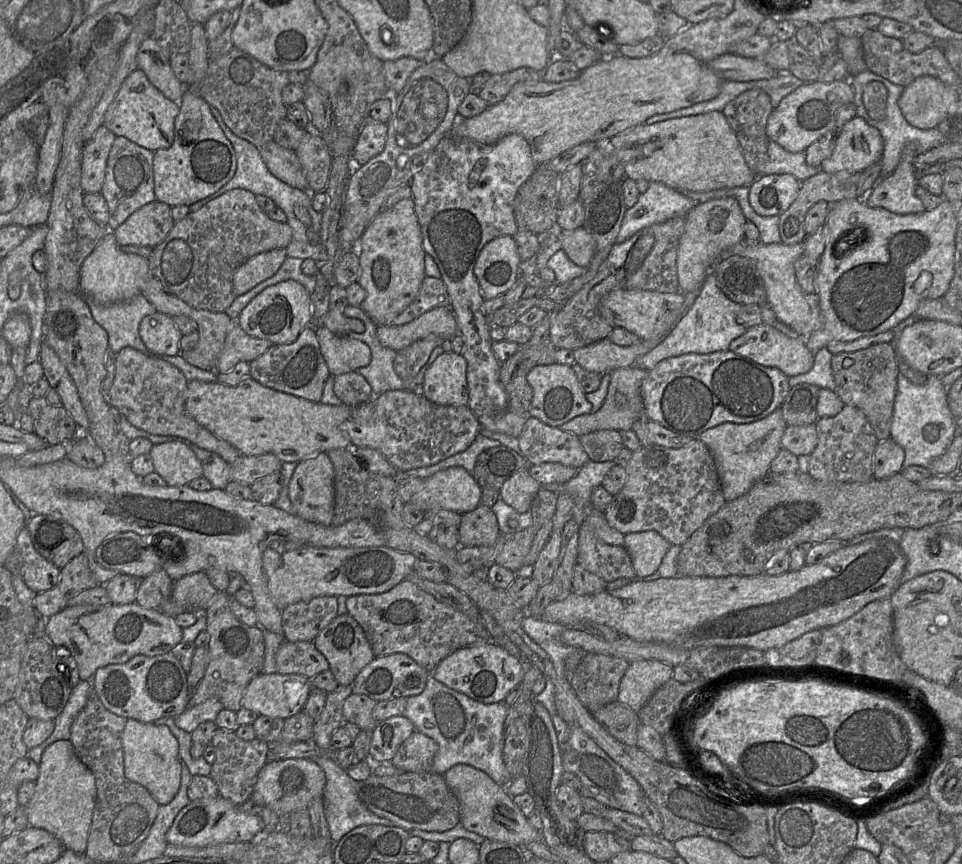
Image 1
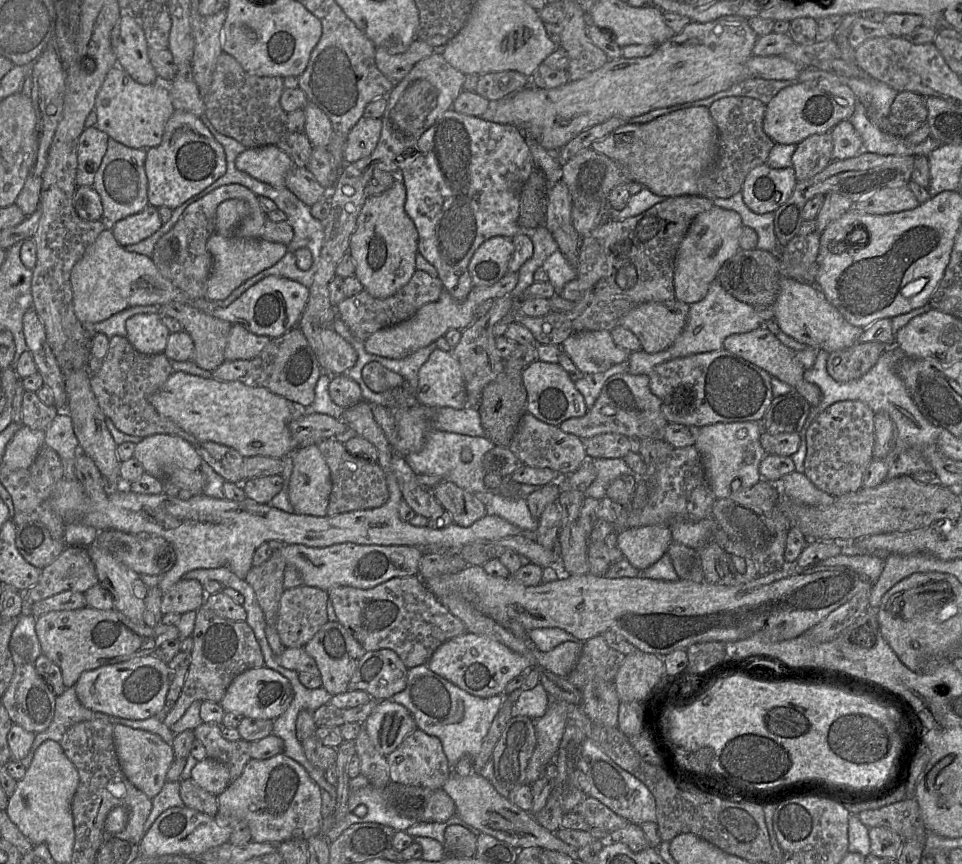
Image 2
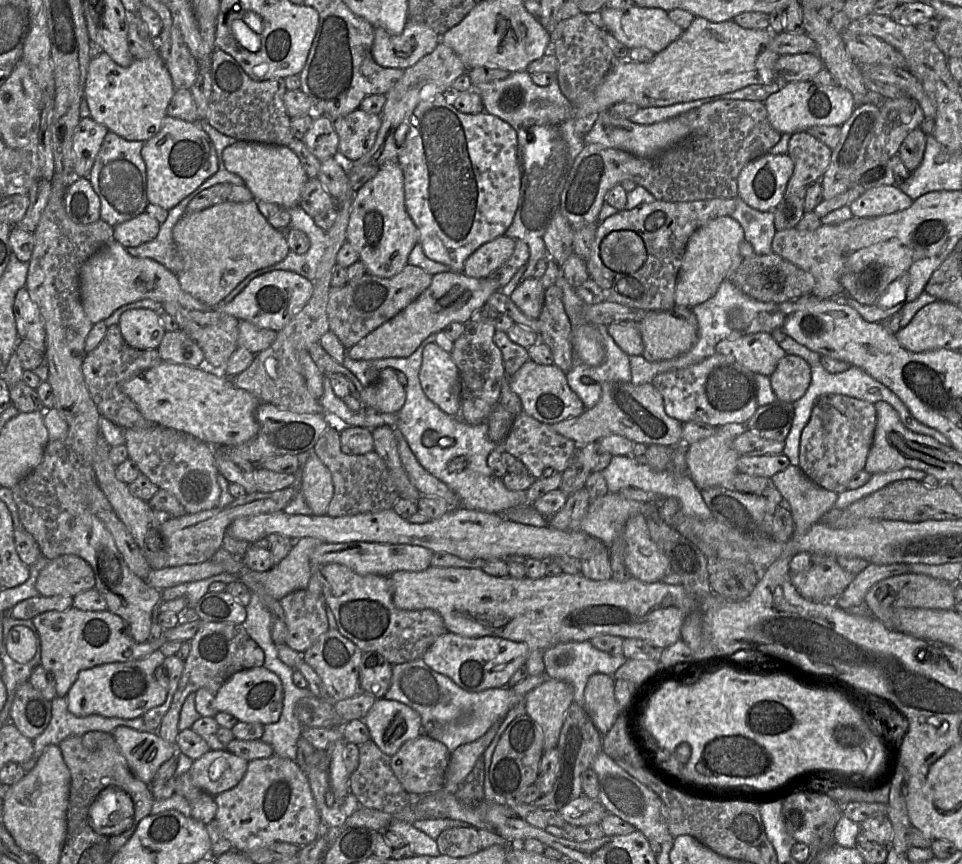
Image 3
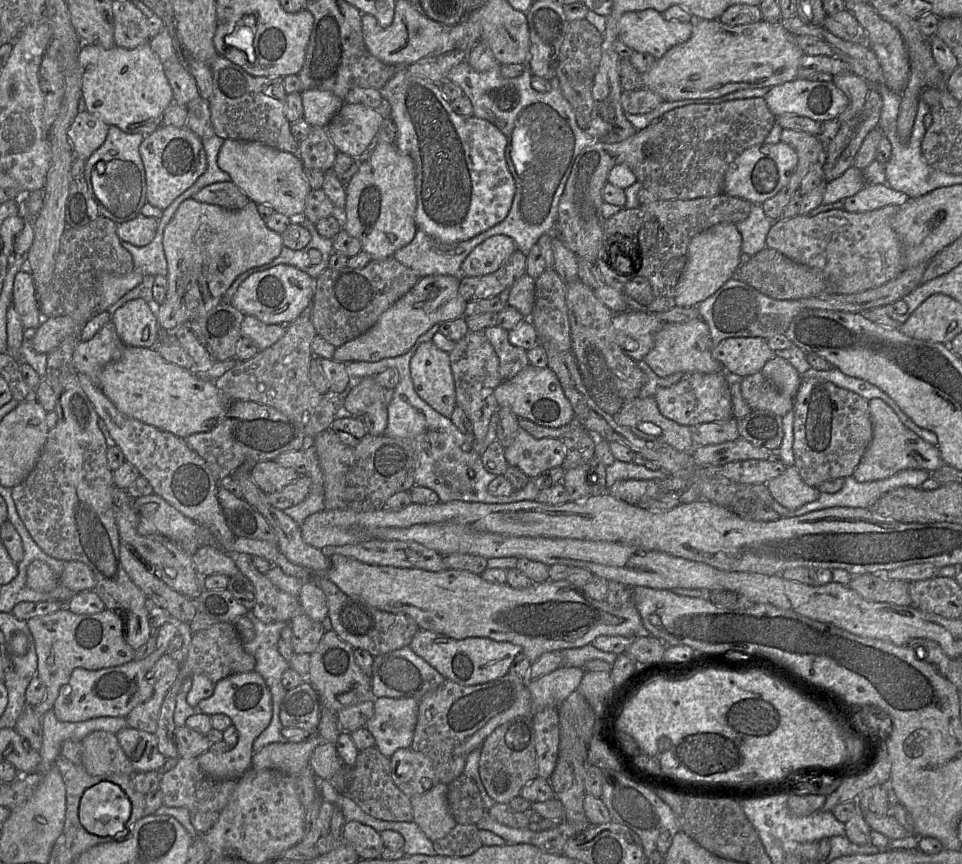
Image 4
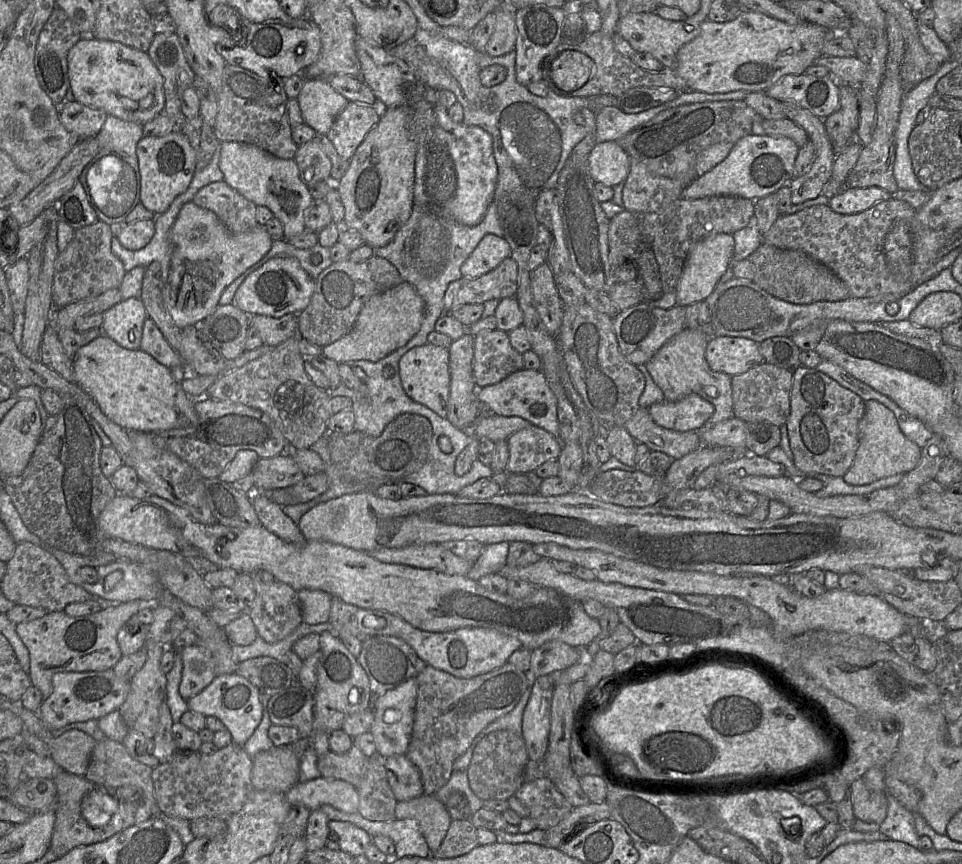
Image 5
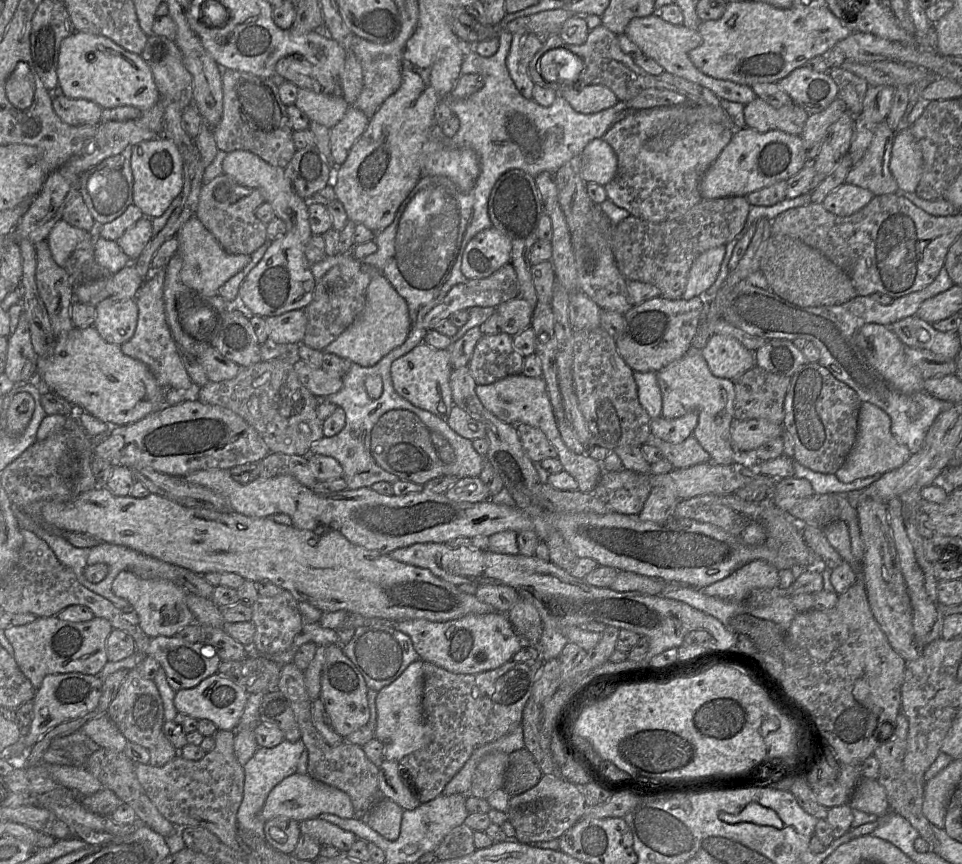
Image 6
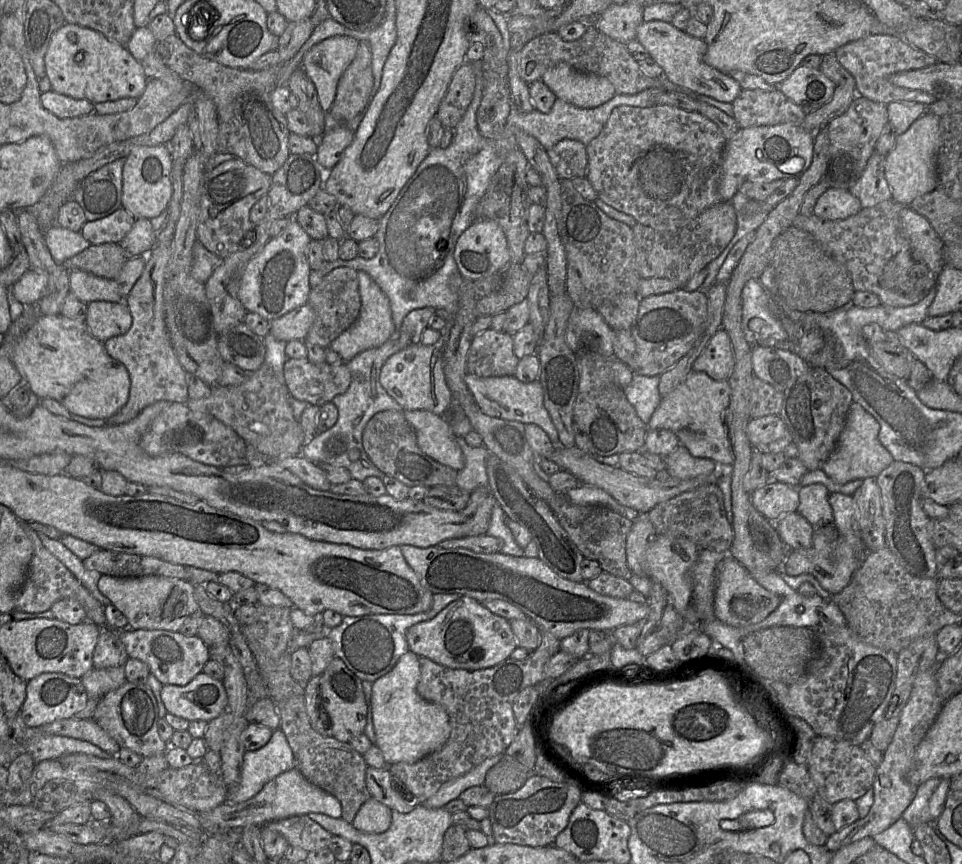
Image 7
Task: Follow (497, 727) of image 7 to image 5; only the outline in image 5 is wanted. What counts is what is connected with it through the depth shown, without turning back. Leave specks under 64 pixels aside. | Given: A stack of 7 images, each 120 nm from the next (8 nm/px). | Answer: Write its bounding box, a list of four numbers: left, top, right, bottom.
[405,662,531,795]

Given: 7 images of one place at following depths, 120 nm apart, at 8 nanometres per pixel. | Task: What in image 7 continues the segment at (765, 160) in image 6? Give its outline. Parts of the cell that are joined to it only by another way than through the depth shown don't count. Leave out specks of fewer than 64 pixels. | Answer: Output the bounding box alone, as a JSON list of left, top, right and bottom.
[719,123,814,201]

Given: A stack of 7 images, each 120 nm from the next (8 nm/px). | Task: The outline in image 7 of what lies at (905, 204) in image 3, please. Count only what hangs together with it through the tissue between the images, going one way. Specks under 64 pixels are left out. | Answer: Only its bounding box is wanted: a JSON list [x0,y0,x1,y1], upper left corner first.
[813,187,862,220]

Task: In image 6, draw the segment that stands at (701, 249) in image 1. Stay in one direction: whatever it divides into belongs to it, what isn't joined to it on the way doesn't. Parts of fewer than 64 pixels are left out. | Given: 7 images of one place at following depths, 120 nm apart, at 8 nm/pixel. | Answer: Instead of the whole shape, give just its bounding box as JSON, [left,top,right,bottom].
[682,245,726,300]

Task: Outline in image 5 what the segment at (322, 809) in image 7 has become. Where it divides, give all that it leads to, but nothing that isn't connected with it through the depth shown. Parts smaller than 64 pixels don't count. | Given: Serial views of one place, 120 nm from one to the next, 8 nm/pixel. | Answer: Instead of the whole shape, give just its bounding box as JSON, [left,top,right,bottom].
[284,777,358,813]

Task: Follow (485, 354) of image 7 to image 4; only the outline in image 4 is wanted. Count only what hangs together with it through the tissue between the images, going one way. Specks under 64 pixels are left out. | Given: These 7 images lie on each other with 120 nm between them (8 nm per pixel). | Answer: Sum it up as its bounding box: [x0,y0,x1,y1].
[483,326,529,381]

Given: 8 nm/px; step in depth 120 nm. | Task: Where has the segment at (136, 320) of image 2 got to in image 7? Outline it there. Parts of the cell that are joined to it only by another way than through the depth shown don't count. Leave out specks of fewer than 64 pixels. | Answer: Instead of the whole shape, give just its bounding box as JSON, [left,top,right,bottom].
[86,301,132,342]

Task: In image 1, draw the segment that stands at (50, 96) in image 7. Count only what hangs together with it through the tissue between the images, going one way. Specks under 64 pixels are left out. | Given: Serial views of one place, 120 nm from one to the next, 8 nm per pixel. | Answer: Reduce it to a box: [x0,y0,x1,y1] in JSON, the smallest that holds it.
[81,124,116,194]

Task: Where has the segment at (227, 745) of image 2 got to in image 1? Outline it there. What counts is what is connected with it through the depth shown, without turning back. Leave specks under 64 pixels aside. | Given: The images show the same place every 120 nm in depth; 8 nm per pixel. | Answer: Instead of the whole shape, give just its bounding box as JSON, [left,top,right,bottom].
[210,727,269,806]

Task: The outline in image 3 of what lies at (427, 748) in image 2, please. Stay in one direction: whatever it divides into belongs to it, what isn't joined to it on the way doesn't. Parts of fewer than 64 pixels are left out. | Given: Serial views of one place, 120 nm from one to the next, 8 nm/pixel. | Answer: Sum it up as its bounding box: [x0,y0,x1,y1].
[391,734,450,795]

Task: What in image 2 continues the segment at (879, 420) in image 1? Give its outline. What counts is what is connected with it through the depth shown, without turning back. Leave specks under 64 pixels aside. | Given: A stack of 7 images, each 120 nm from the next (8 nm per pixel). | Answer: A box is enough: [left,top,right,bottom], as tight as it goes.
[827,342,888,382]

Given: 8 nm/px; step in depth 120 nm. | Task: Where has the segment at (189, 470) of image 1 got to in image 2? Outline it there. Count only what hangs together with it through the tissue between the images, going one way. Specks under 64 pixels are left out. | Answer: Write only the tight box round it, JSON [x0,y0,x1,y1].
[133,434,203,480]

